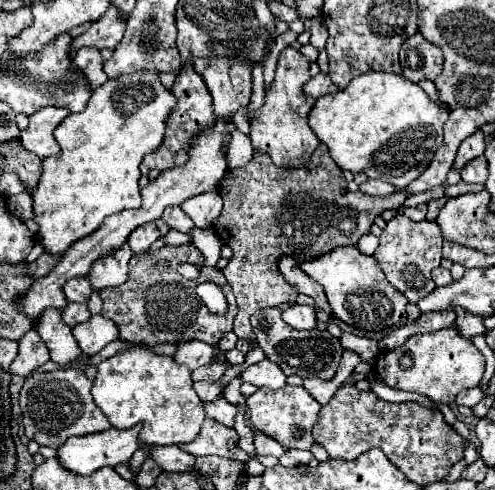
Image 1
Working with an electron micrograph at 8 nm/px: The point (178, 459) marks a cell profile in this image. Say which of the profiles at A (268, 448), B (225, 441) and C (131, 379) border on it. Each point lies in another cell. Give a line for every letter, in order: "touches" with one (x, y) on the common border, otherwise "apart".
A: apart
B: touches (185, 451)
C: touches (162, 445)

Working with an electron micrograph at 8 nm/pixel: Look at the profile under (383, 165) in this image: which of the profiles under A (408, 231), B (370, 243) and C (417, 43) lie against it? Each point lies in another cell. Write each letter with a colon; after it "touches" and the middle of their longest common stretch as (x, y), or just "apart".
A: apart
B: apart
C: touches (407, 78)

